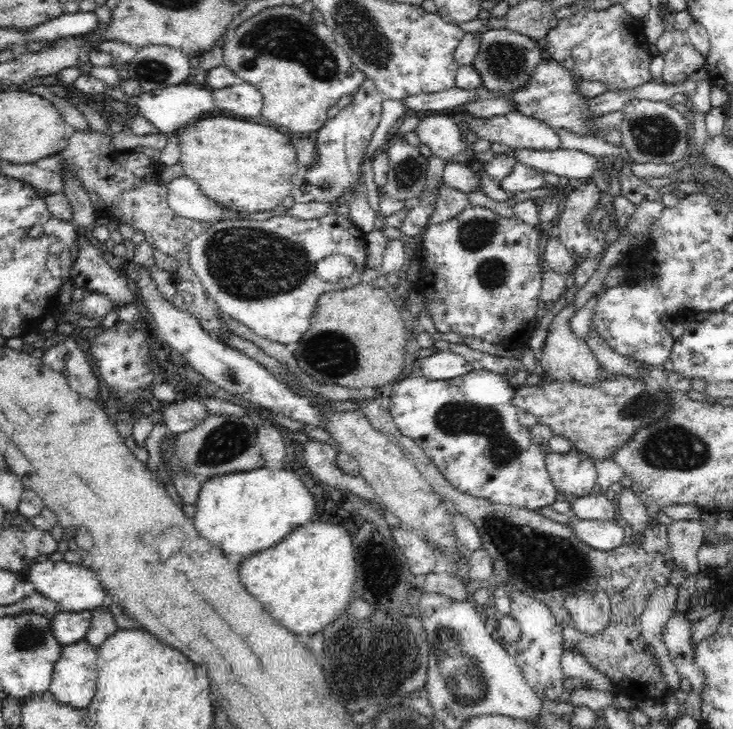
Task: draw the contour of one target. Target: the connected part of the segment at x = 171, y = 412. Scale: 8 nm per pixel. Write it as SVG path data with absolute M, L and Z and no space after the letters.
M186 399L185 402L176 400L163 404L160 410L153 413L153 424L163 422L175 435L192 430L194 426L198 426L211 416L208 407L198 399Z

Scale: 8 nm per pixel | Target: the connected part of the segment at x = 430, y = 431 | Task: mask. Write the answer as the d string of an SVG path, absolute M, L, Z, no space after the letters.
M480 369L450 380L431 381L422 376L414 376L406 377L393 384L394 388L392 388L390 394L389 411L392 413L394 422L399 428L400 435L410 437L416 444L419 444L420 448L425 452L425 455L440 469L444 478L454 486L454 488L462 491L464 494L485 498L493 503L512 505L531 511L536 511L538 508L542 508L542 506L551 506L551 504L557 501L556 496L558 496L559 490L556 489L554 483L552 483L550 473L548 473L548 469L546 468L546 454L551 452L550 447L548 447L548 443L538 444L534 442L532 435L530 435L530 429L525 428L518 421L518 410L516 405L513 404L514 392L516 390L514 390L514 387L510 385L502 374Z

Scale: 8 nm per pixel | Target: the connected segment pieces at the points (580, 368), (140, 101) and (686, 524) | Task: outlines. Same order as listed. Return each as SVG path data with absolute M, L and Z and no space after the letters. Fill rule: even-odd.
M570 302L553 318L549 329L544 333L545 340L538 362L539 369L545 378L558 382L561 380L562 382L579 382L588 385L596 384L598 378L602 376L604 368L596 359L596 355L592 353L590 345L570 330L568 323L575 312L574 304Z
M189 81L176 86L166 86L150 92L142 91L138 96L126 95L122 92L122 102L126 106L136 104L142 116L149 120L150 125L158 129L158 133L179 133L192 118L200 119L206 112L214 110L213 96L211 90L206 86L196 85Z
M700 519L673 520L668 524L668 541L675 568L680 568L685 576L701 571L697 552L704 543L706 532Z

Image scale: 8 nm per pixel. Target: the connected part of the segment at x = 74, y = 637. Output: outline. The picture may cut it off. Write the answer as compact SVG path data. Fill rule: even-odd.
M90 611L55 613L52 617L52 633L62 645L71 645L85 639L92 622Z

